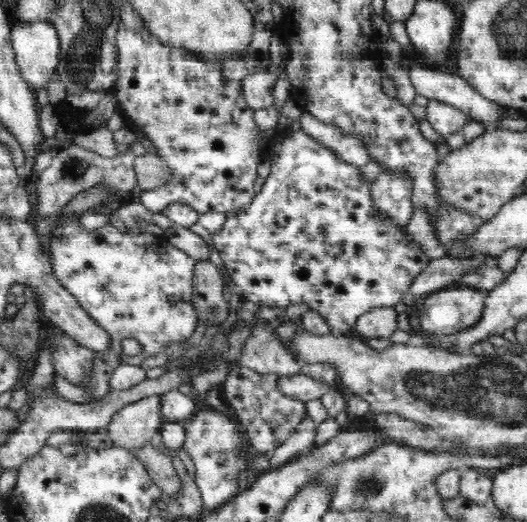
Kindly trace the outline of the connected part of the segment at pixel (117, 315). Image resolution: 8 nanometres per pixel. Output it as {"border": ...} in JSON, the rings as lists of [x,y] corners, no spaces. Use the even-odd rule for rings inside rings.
{"border":[[[77,217],[67,225],[59,225],[47,241],[50,247],[50,259],[53,260],[53,272],[78,303],[89,313],[97,326],[109,335],[109,348],[105,352],[94,352],[93,366],[85,384],[73,384],[64,377],[55,376],[53,391],[61,397],[77,404],[85,404],[103,398],[111,392],[111,378],[118,366],[141,363],[169,343],[179,343],[189,338],[197,326],[197,311],[193,302],[193,271],[197,260],[183,250],[173,246],[163,236],[150,233],[130,234],[117,222],[101,223],[91,226],[83,217]],[[135,338],[142,346],[141,353],[136,356],[123,354],[123,340]]]}

